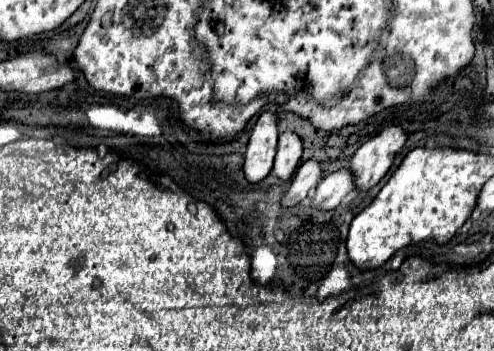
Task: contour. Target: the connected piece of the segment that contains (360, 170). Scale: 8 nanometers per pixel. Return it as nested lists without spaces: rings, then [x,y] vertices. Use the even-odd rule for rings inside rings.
[[[392,125],[380,135],[364,141],[362,147],[352,157],[352,173],[356,173],[356,191],[370,191],[390,169],[394,155],[406,143],[406,133]]]

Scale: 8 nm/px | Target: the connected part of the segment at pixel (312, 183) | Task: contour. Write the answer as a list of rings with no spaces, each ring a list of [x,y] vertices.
[[[306,161],[298,167],[296,175],[292,177],[292,183],[288,187],[288,191],[282,197],[282,207],[294,207],[300,201],[304,201],[310,193],[310,189],[314,189],[322,179],[322,171],[320,171],[320,163],[318,161]]]

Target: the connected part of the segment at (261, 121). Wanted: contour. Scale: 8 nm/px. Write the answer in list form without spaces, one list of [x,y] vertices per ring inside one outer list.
[[[262,113],[250,133],[248,149],[244,155],[244,175],[248,183],[258,183],[272,171],[276,143],[278,143],[276,117],[272,113]]]

